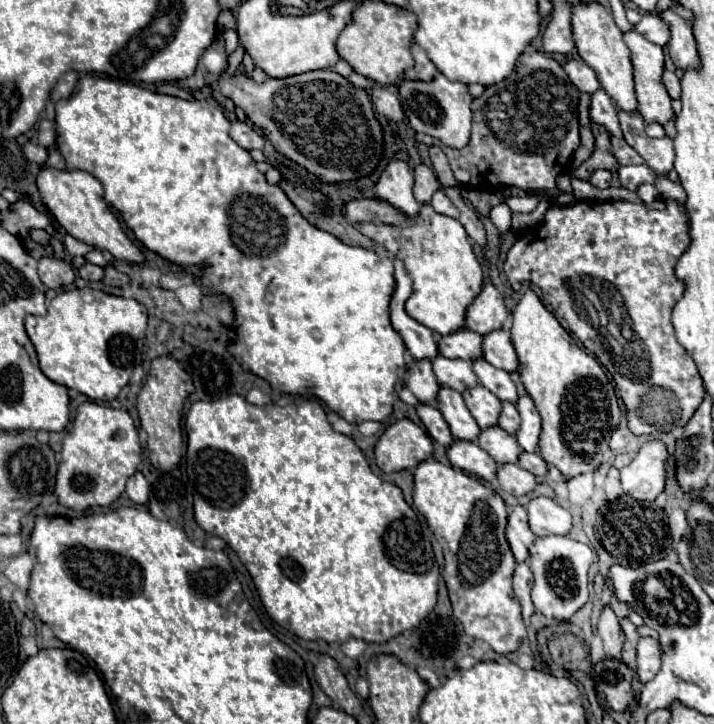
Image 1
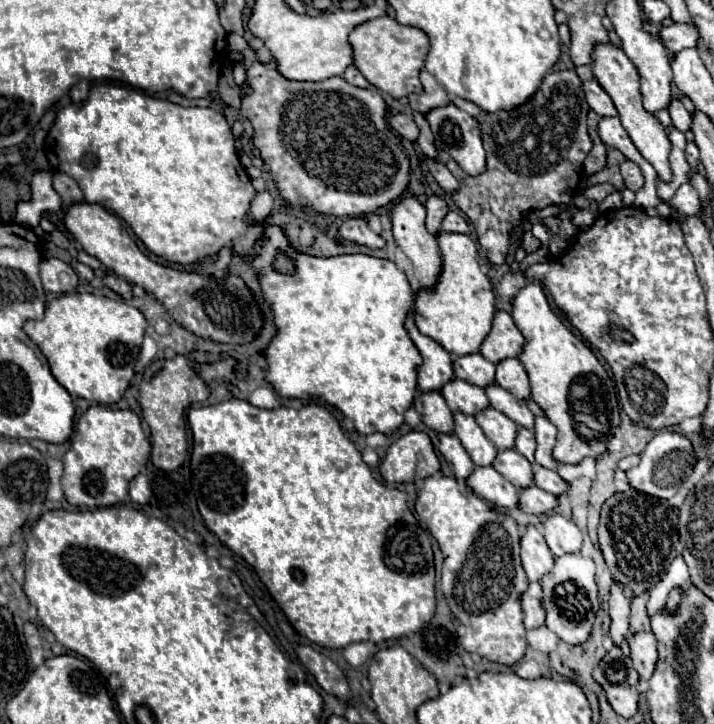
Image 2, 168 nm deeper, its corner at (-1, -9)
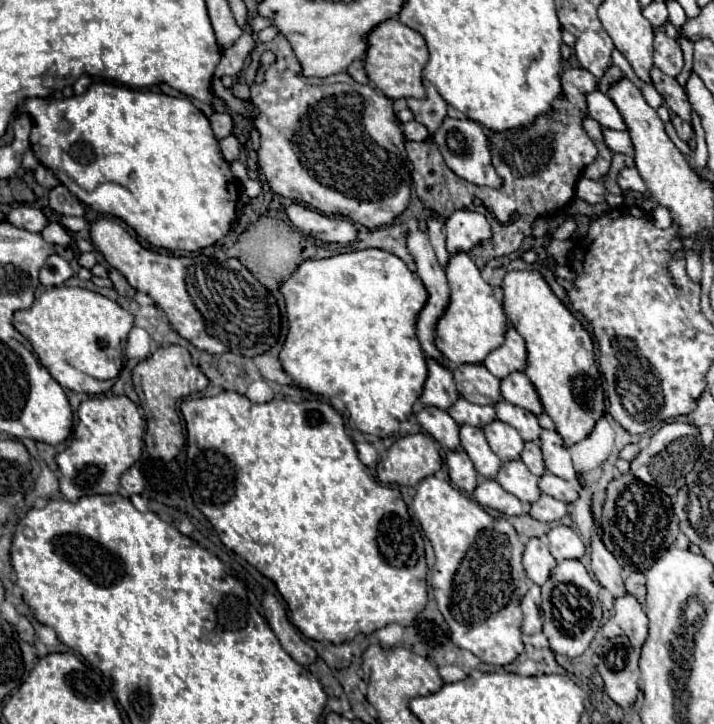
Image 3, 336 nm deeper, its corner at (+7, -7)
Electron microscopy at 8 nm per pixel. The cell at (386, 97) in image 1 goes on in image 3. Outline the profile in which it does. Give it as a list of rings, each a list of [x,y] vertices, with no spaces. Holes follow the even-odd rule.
[[[416,120],[402,124],[402,128],[404,128],[404,134],[406,134],[406,140],[424,142],[424,140],[428,140],[428,138],[430,138],[430,134],[428,134],[426,126],[422,126],[422,124],[420,124],[420,122],[416,122]]]

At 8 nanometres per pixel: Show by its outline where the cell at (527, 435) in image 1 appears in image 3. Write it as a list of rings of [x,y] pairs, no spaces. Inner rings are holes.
[[[544,430],[542,438],[540,438],[540,448],[542,448],[544,464],[546,464],[548,472],[552,472],[568,482],[576,480],[576,470],[572,464],[570,450],[564,446],[564,440],[558,432]]]

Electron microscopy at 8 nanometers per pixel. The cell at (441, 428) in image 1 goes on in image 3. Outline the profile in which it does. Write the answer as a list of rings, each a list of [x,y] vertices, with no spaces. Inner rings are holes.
[[[454,450],[448,452],[448,460],[446,460],[448,468],[450,468],[450,480],[464,492],[472,494],[474,488],[478,486],[478,472],[474,470],[472,460],[468,458],[468,454],[464,450]]]

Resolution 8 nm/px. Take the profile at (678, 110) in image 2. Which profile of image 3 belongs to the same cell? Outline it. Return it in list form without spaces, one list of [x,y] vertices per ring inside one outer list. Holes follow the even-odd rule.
[[[670,112],[670,116],[672,116],[672,124],[674,124],[674,128],[676,128],[680,140],[690,142],[690,140],[694,138],[694,130],[692,130],[692,126],[690,126],[688,122],[684,122],[682,118],[678,118],[674,112]]]

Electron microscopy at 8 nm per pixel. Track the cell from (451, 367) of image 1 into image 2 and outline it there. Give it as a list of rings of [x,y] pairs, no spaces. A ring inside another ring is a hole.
[[[454,378],[450,382],[446,382],[440,390],[440,394],[444,396],[446,404],[450,406],[452,412],[466,412],[466,414],[474,414],[478,412],[478,408],[488,408],[490,402],[484,394],[484,388],[470,384],[466,380]]]

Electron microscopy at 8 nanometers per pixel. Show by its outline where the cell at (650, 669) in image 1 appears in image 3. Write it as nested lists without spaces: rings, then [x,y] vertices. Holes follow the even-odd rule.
[[[624,594],[622,598],[616,598],[612,606],[612,618],[622,628],[622,632],[630,638],[632,646],[640,648],[648,634],[648,618],[638,598],[632,594]]]

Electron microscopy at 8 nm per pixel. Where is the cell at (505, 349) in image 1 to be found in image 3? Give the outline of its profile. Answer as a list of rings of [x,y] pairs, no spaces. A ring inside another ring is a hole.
[[[510,374],[510,378],[504,378],[502,380],[502,398],[536,416],[540,416],[544,412],[540,396],[526,374]]]

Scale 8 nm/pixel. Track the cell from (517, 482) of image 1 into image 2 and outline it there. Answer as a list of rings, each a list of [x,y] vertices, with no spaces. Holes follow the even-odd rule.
[[[528,486],[522,488],[520,498],[518,498],[518,508],[528,512],[528,514],[546,514],[556,508],[556,496],[538,488],[538,486]]]

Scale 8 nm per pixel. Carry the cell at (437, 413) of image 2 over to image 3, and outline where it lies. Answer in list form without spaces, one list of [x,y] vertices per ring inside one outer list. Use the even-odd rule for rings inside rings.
[[[422,408],[416,412],[416,418],[420,426],[436,438],[444,448],[448,450],[458,450],[460,448],[460,426],[450,418],[448,412],[444,410],[434,410],[434,408]]]

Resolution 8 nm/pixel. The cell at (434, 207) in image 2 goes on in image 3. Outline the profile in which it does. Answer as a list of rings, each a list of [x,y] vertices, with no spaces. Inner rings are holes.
[[[440,218],[428,220],[428,238],[430,238],[430,244],[434,246],[438,262],[442,264],[442,268],[446,268],[450,254],[446,250],[446,226],[444,226],[444,220],[440,220]]]

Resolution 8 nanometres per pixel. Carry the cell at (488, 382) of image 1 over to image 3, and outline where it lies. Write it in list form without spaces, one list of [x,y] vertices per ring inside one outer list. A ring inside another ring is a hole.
[[[500,400],[496,404],[496,414],[498,414],[498,420],[514,426],[526,442],[538,442],[540,440],[542,428],[538,424],[538,418],[532,412],[518,408],[506,400]]]

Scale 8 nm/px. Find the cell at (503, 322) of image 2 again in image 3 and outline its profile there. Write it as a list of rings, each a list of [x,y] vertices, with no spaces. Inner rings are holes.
[[[508,328],[506,332],[506,342],[494,350],[484,362],[484,366],[496,376],[496,378],[506,378],[512,372],[524,372],[526,370],[526,346],[524,338],[514,330]]]

